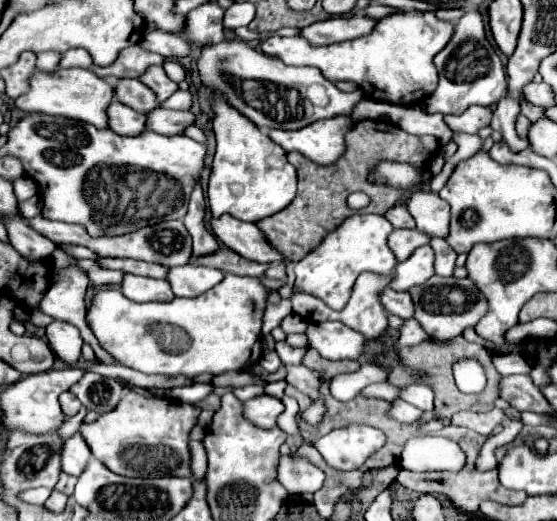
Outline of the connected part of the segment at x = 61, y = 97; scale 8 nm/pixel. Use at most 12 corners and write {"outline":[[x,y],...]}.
{"outline":[[84,68],[34,72],[24,112],[108,128],[114,86]]}

